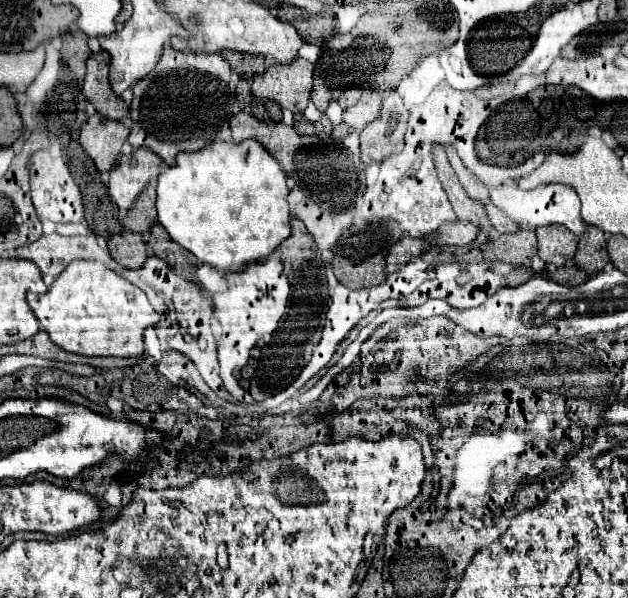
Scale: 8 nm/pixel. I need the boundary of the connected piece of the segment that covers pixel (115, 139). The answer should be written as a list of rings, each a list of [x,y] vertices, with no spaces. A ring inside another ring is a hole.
[[[98,115],[88,117],[80,129],[80,145],[96,163],[98,171],[108,171],[116,159],[122,155],[122,143],[126,141],[130,129],[122,121],[102,119]]]

